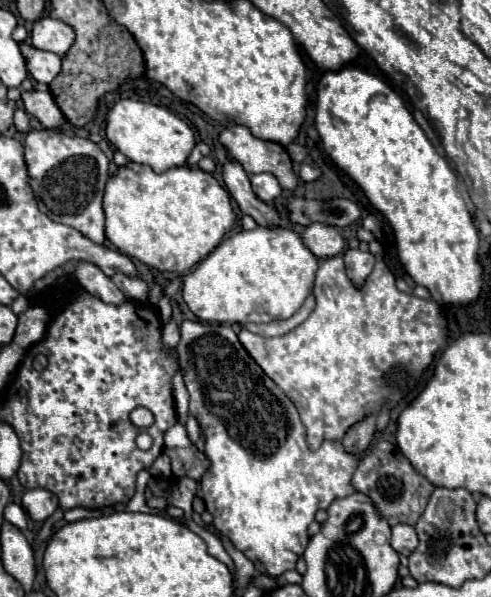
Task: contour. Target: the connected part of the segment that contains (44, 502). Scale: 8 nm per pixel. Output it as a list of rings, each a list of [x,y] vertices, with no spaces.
[[[34,488],[24,494],[22,504],[34,520],[46,520],[56,512],[58,498],[54,498],[54,494],[50,494],[46,488]]]

